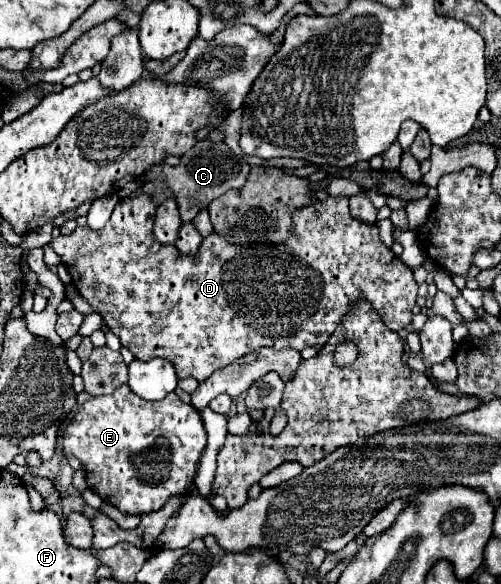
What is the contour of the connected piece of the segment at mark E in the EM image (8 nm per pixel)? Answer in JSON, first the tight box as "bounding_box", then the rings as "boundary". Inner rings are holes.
{"bounding_box":[63,384,205,514],"boundary":[[[125,384],[109,396],[95,396],[83,404],[77,416],[69,422],[63,436],[65,456],[77,456],[87,472],[87,484],[105,502],[115,504],[123,514],[147,514],[165,506],[175,494],[187,494],[197,472],[197,462],[205,448],[205,428],[199,412],[181,402],[177,394],[169,394],[159,402],[147,402],[137,398]]]}

